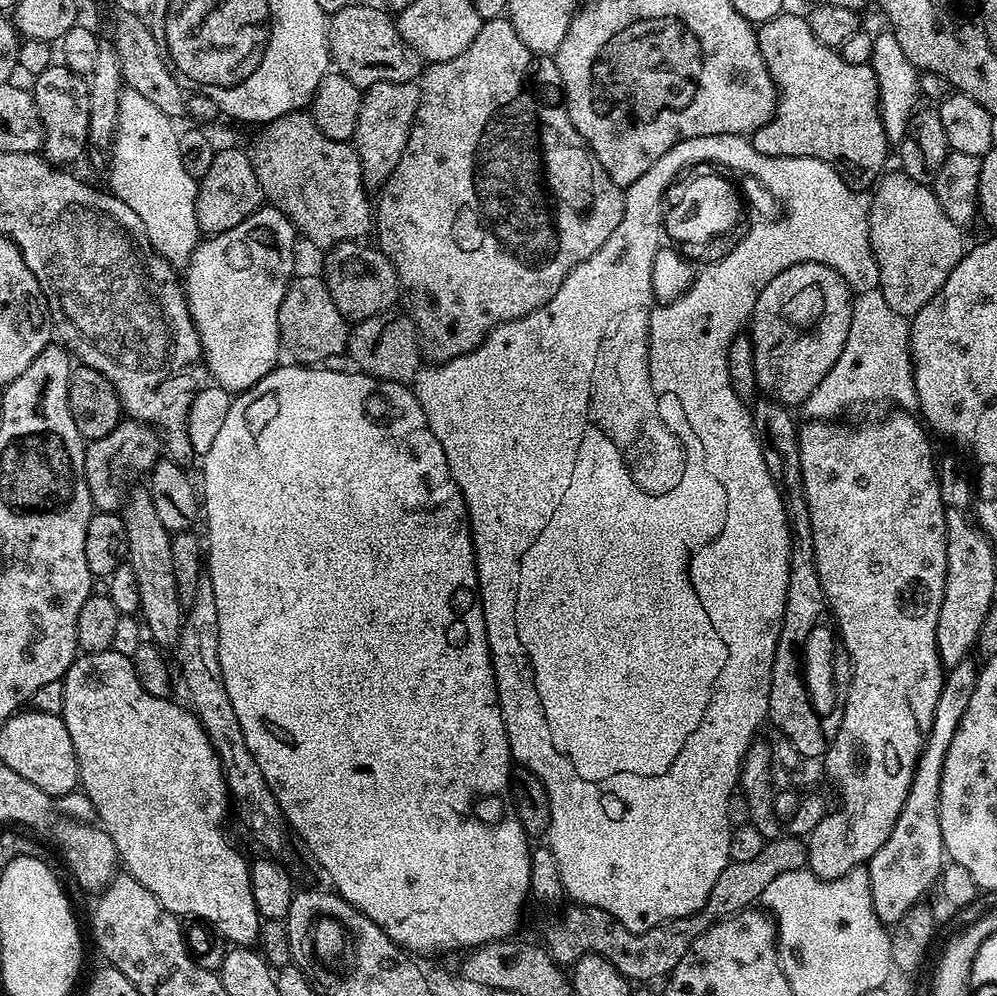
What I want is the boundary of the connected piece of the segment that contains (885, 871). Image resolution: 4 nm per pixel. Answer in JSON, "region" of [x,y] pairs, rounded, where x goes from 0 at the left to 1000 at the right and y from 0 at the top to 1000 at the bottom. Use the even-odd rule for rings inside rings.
{"region":[[[969,662],[950,674],[945,697],[941,697],[937,725],[927,743],[927,752],[919,766],[909,805],[905,805],[905,817],[901,817],[901,825],[897,825],[897,833],[893,833],[893,841],[889,841],[885,853],[871,862],[873,902],[884,929],[897,930],[914,912],[920,911],[926,905],[923,903],[934,892],[936,895],[940,891],[943,872],[949,866],[943,828],[945,769],[949,765],[949,753],[953,753],[953,745],[957,745],[957,733],[961,733],[961,725],[965,725],[965,717],[969,717],[969,709],[973,709],[973,697],[977,697],[981,671],[975,666],[974,662]]]}

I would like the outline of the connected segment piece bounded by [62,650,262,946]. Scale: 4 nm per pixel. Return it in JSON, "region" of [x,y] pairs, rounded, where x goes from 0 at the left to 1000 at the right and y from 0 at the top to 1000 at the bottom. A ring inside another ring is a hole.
{"region":[[[109,653],[107,655],[90,655],[77,658],[72,668],[68,671],[68,676],[64,678],[64,728],[66,733],[70,733],[70,741],[74,745],[74,757],[78,765],[80,774],[79,790],[89,799],[90,805],[96,811],[96,819],[103,832],[108,835],[117,851],[119,866],[126,869],[127,879],[132,880],[166,910],[166,914],[174,916],[176,920],[182,922],[192,922],[197,926],[204,926],[217,933],[226,945],[237,950],[253,950],[260,945],[261,933],[263,931],[263,921],[259,910],[255,910],[255,898],[251,898],[251,878],[249,877],[251,867],[245,859],[229,844],[229,839],[225,836],[225,822],[231,819],[231,800],[229,797],[229,787],[225,784],[225,771],[221,768],[221,759],[217,756],[217,751],[211,745],[207,733],[201,727],[201,722],[196,715],[185,711],[181,707],[176,707],[173,701],[155,699],[150,697],[138,685],[136,675],[132,672],[131,658]]]}

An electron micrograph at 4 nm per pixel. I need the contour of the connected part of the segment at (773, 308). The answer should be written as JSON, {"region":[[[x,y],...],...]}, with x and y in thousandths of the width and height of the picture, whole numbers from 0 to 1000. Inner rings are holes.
{"region":[[[816,263],[792,267],[767,287],[752,322],[756,371],[767,399],[787,408],[810,405],[849,347],[856,300],[857,294],[841,274]]]}

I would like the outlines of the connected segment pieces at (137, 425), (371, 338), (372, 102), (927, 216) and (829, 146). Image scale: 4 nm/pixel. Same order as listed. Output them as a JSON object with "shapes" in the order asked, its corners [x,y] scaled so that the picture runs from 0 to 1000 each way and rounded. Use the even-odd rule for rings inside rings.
{"shapes":[[[[121,421],[120,427],[106,440],[87,443],[84,451],[84,467],[86,468],[86,488],[90,488],[92,509],[96,514],[119,515],[126,501],[124,478],[120,473],[124,470],[123,450],[133,450],[136,453],[136,470],[143,476],[151,475],[152,469],[162,458],[162,442],[151,429],[138,422]]],[[[390,311],[380,313],[371,319],[360,322],[350,332],[348,360],[353,360],[358,370],[376,382],[390,382],[396,386],[409,386],[416,383],[423,368],[423,342],[417,332],[417,325],[408,312]]],[[[383,82],[371,86],[364,93],[355,148],[365,172],[366,182],[370,186],[383,187],[389,182],[391,175],[395,175],[395,167],[399,167],[403,151],[407,151],[407,143],[417,121],[420,105],[421,86],[417,82],[408,84]]],[[[906,171],[898,172],[882,182],[879,197],[877,193],[874,198],[873,224],[875,237],[887,241],[887,253],[879,253],[883,268],[881,291],[893,303],[893,311],[914,319],[927,310],[928,299],[943,292],[953,271],[967,258],[969,244],[964,226],[953,223],[934,188],[917,183]]],[[[783,14],[772,18],[758,28],[760,50],[764,50],[764,58],[768,62],[772,78],[778,84],[779,97],[778,112],[772,118],[772,122],[753,134],[752,140],[756,151],[760,151],[760,155],[773,157],[820,159],[835,166],[856,190],[874,190],[888,172],[887,164],[891,161],[893,149],[893,142],[886,129],[882,86],[877,70],[872,63],[849,62],[849,58],[845,58],[840,49],[828,46],[820,42],[820,38],[816,38],[816,30],[812,30],[805,15],[790,15]]]]}

